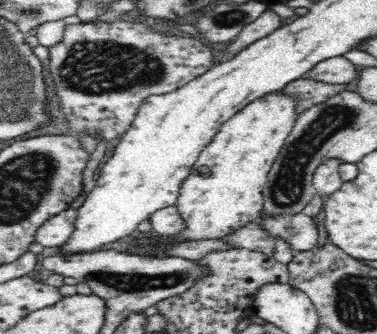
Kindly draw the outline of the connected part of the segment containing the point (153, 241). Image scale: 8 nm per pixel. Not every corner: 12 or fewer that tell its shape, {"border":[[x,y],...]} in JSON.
{"border":[[281,91],[222,124],[180,185],[182,230],[130,252],[224,240],[262,217],[297,119]]}

